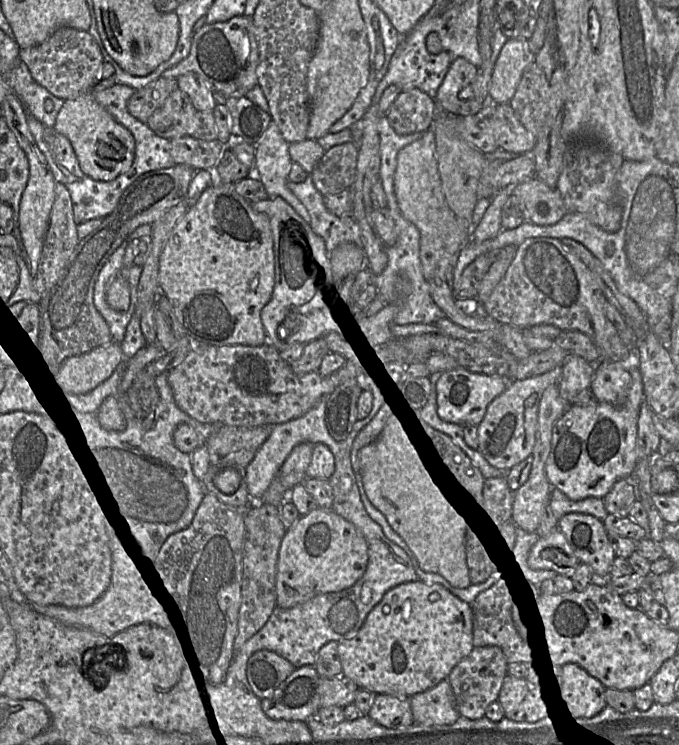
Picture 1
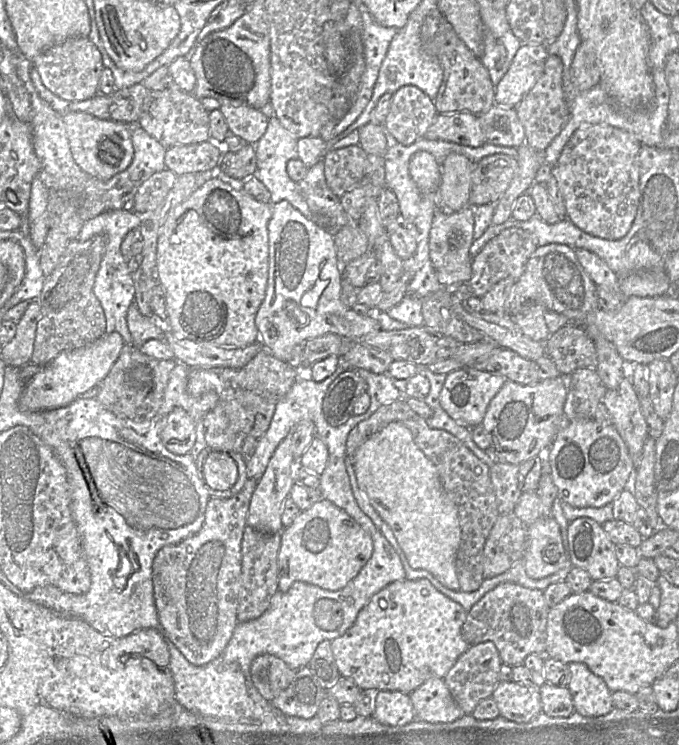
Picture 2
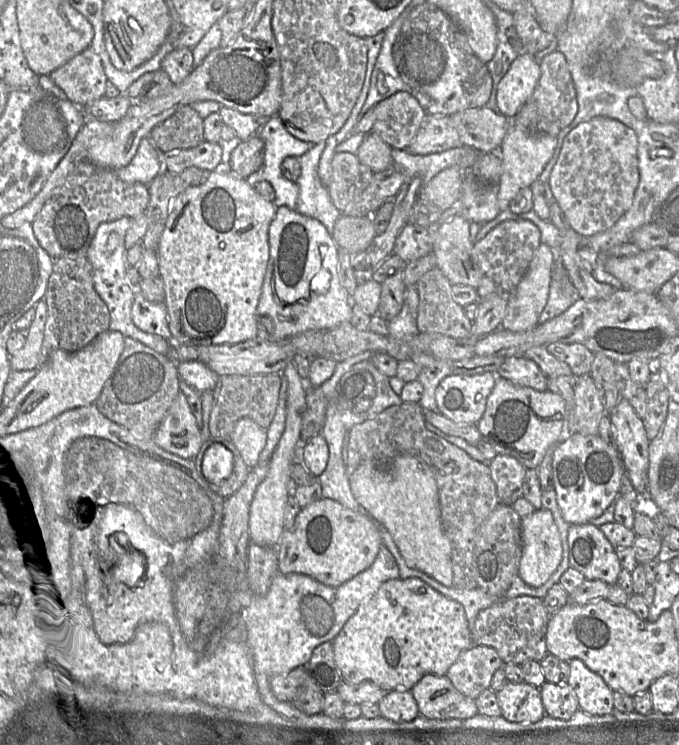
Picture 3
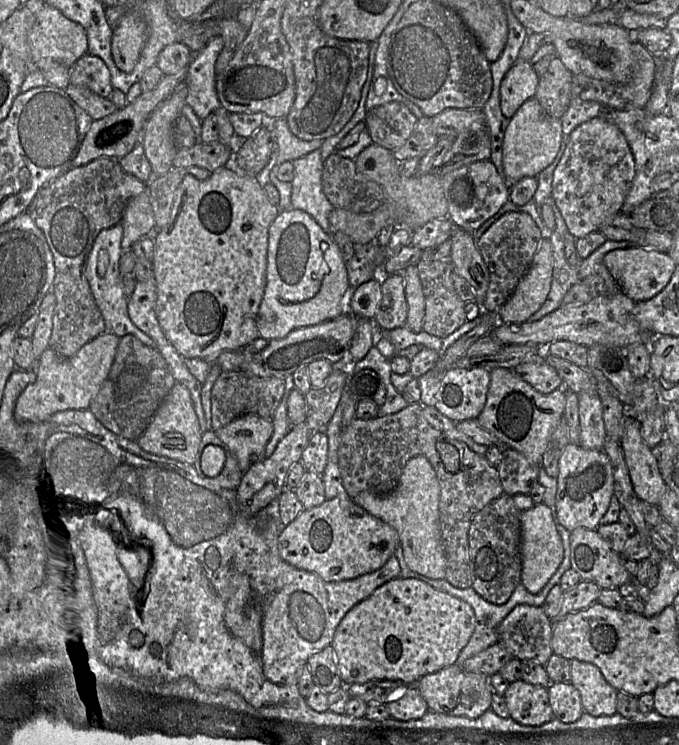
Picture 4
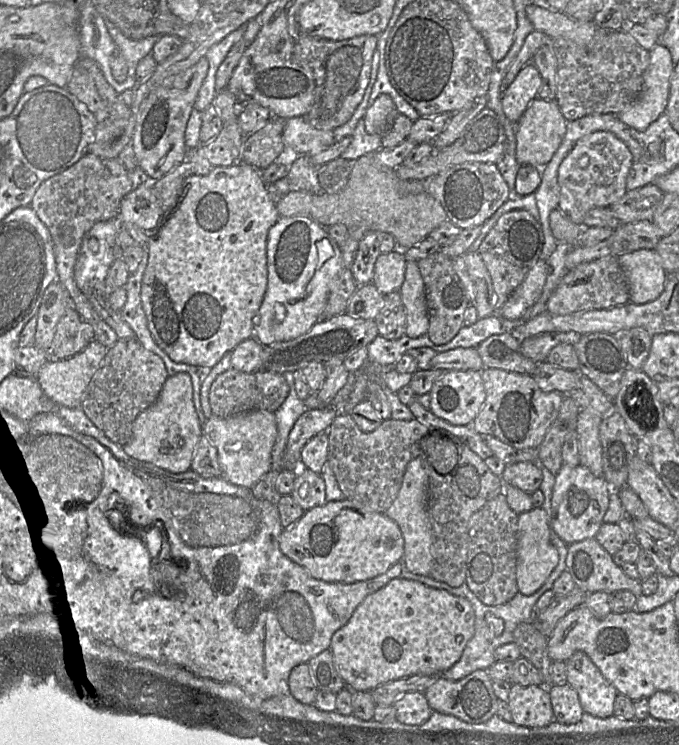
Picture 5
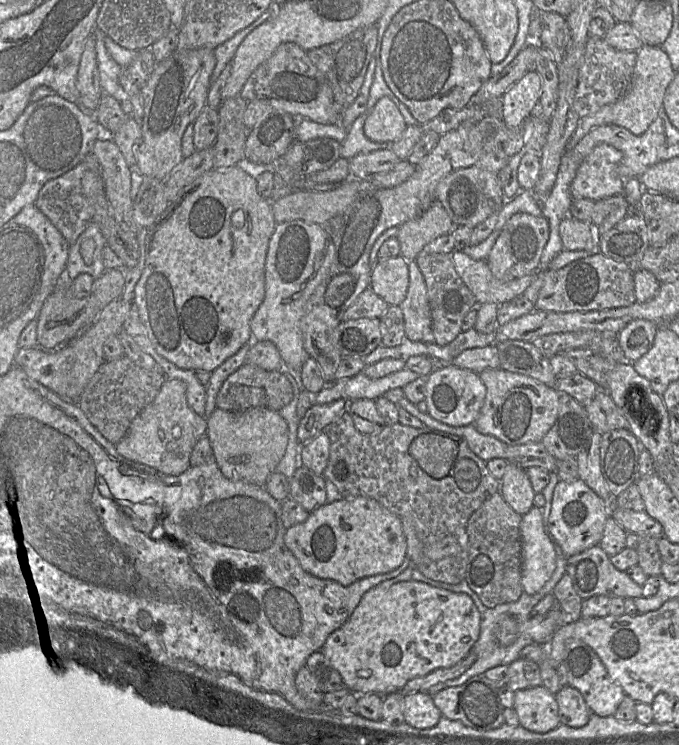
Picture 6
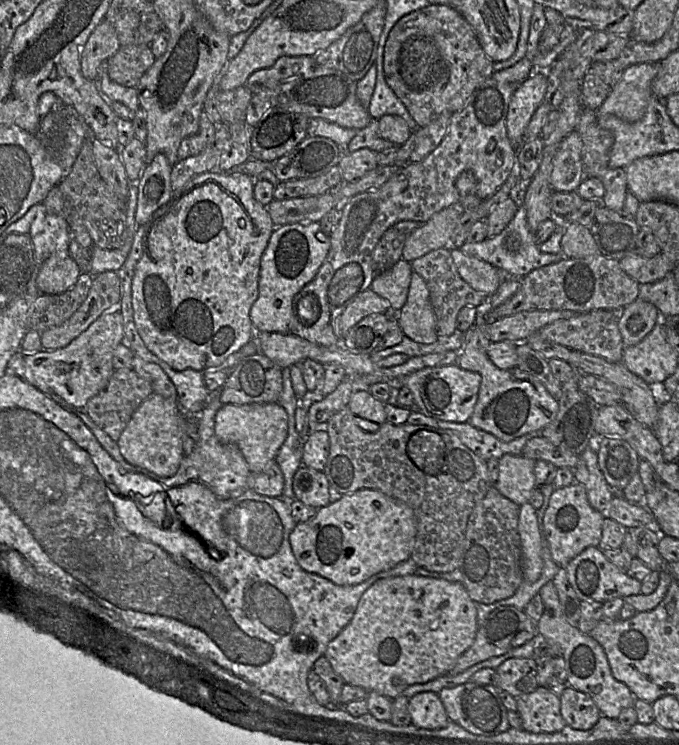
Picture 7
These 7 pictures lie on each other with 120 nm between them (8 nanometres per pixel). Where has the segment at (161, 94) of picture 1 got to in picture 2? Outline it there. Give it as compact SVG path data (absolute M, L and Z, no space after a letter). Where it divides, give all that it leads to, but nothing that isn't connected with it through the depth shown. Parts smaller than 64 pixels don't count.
M142 84L115 90L110 98L110 119L127 124L138 124L145 99L150 93Z

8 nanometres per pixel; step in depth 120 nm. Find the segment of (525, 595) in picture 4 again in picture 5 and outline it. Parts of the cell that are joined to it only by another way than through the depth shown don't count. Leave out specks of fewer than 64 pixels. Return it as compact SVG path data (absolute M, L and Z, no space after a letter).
M552 522L550 524L550 539L552 544L555 546L555 548L559 553L559 562L558 565L553 570L553 572L551 573L551 575L546 580L546 582L533 595L525 596L520 592L518 592L509 602L498 606L487 606L484 603L482 603L472 593L472 591L467 586L466 582L460 587L451 587L444 582L434 580L430 576L422 576L411 573L404 564L404 561L403 560L400 561L402 569L401 578L418 581L429 587L445 590L454 596L464 597L471 603L475 612L475 632L473 637L467 642L460 659L452 667L450 667L448 670L446 670L445 672L443 672L438 676L444 676L444 678L446 678L449 681L457 681L476 670L486 670L493 663L496 662L494 656L495 650L504 644L513 642L514 639L513 633L516 627L521 623L533 621L535 616L534 606L536 605L537 601L546 591L552 590L555 581L560 577L562 572L566 570L566 557L568 554L568 544L566 544L555 533L552 527Z

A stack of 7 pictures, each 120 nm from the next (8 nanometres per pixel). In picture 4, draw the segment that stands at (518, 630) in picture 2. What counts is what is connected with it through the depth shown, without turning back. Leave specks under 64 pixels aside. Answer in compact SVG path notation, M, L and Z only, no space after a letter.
M527 604L517 605L497 626L497 644L501 644L513 658L528 660L545 666L551 655L553 621L541 607Z

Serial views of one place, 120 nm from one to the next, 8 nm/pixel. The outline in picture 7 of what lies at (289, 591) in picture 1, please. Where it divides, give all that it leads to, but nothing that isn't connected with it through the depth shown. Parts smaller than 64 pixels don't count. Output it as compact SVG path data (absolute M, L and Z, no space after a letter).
M361 489L343 495L337 502L318 509L312 519L298 523L290 534L290 544L303 570L337 585L349 586L360 584L374 574L388 571L410 559L416 535L417 520L410 507L380 491Z

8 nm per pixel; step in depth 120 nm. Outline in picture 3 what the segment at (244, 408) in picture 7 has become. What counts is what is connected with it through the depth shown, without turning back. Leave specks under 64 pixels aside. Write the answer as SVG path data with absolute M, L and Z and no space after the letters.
M245 417L237 421L230 441L236 446L245 464L251 469L258 464L266 439L267 429Z

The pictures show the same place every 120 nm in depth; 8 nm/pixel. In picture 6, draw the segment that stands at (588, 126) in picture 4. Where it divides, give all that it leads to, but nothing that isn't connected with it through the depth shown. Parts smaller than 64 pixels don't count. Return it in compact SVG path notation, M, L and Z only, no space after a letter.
M597 145L576 171L570 187L572 199L598 201L623 194L625 180L619 176L622 158L613 146Z

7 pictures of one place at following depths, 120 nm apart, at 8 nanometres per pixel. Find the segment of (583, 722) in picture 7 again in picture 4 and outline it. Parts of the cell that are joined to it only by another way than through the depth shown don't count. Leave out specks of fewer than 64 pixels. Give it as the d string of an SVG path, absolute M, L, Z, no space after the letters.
M550 683L547 687L553 718L575 722L583 713L579 691L570 683Z

